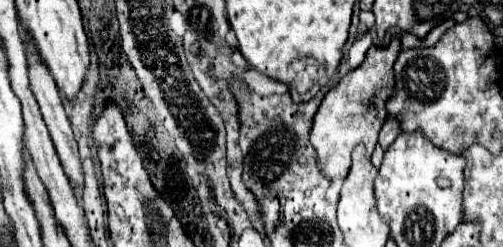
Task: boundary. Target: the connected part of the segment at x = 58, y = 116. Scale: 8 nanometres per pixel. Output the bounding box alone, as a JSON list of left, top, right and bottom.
[28,55,84,187]

